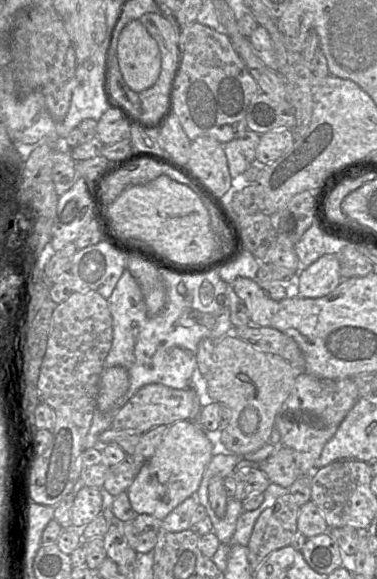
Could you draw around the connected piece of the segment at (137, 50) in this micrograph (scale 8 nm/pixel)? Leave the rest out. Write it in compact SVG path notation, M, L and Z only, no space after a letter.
M140 20L125 25L117 42L117 62L125 83L135 92L150 88L161 71L157 42Z

